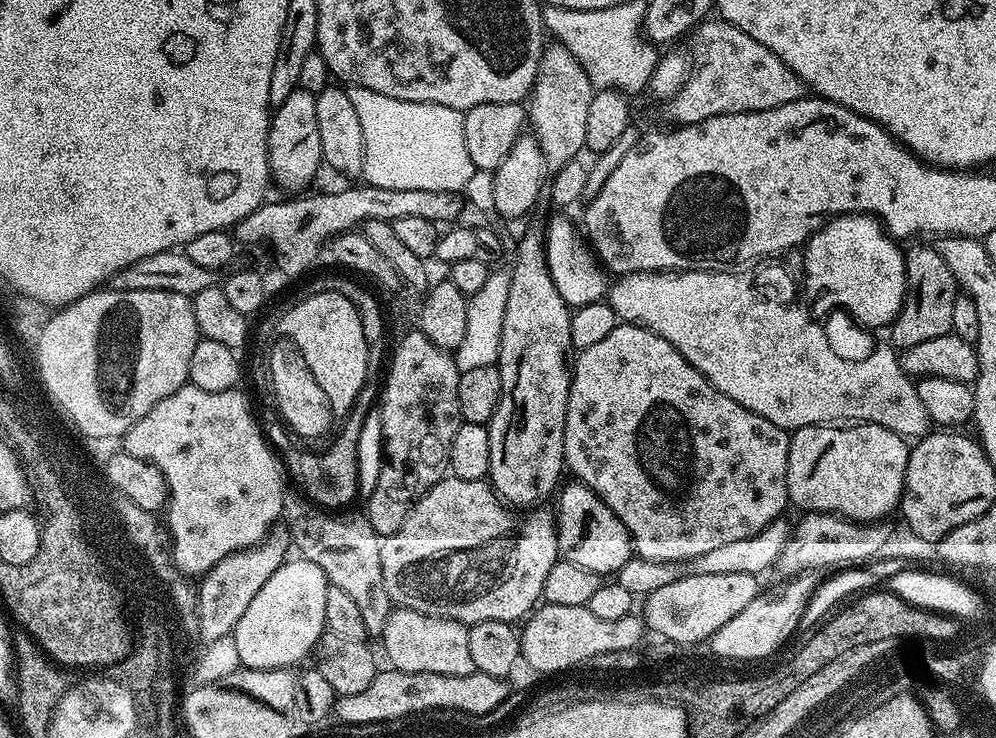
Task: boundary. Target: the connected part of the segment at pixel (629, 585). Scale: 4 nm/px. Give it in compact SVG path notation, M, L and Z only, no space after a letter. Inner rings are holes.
M781 518L770 522L762 530L758 530L758 534L754 534L750 538L738 538L738 542L726 542L726 546L718 546L715 550L708 550L706 554L702 554L698 558L681 562L678 564L655 564L652 560L643 560L638 555L633 555L631 560L626 562L626 566L622 566L622 570L618 574L618 583L626 590L630 590L633 598L643 598L649 596L654 590L658 590L658 586L666 586L666 582L674 582L680 576L691 574L750 574L759 577L760 572L764 572L768 567L775 565L780 559L782 550L786 546L786 542L794 535L794 528L791 523L787 524L787 519Z

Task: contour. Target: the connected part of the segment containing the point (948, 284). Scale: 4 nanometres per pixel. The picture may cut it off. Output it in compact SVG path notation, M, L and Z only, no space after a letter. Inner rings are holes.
M920 242L917 248L907 249L904 265L906 266L906 290L900 312L890 325L891 343L903 350L918 346L918 342L927 342L930 338L942 338L942 334L952 331L954 322L954 302L958 295L958 285L946 258L938 254L934 246Z

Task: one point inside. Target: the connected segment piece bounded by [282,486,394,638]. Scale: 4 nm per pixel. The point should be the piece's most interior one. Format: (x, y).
(342, 543)

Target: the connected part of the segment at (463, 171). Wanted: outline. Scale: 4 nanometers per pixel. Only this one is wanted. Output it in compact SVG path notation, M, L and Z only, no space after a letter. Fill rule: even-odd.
M365 88L347 89L350 103L362 122L362 142L364 143L364 175L369 184L386 190L446 190L463 193L463 188L477 175L478 169L470 162L466 150L464 133L464 113L450 106L423 104L422 102L402 102L386 98L386 94L374 94L374 90Z

